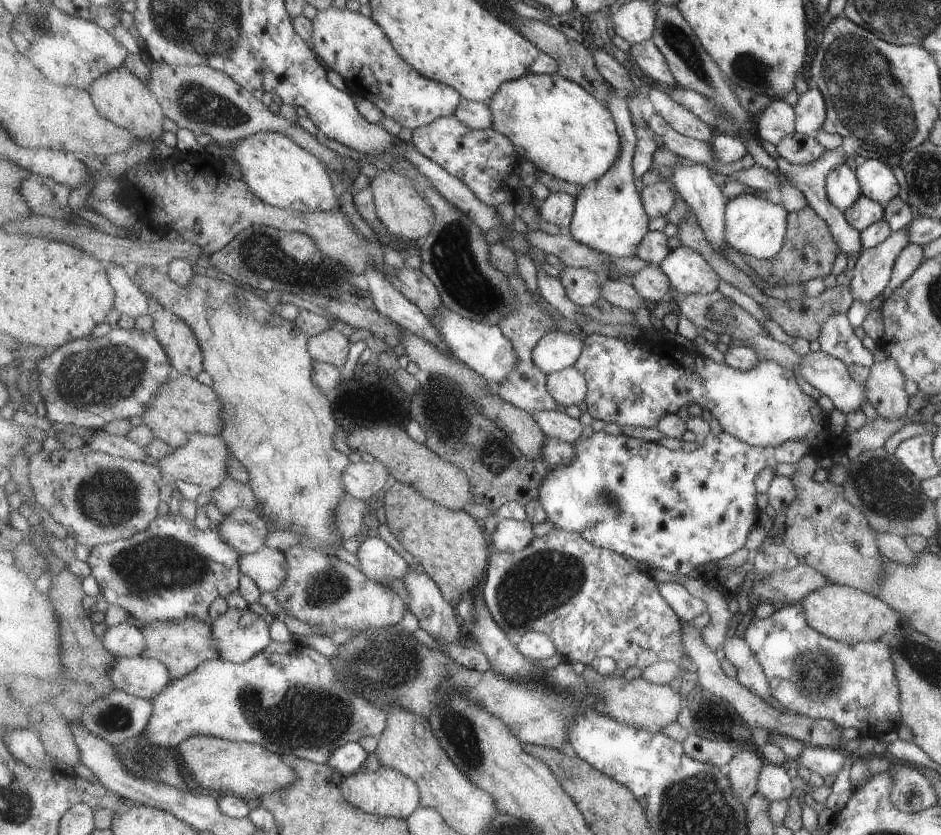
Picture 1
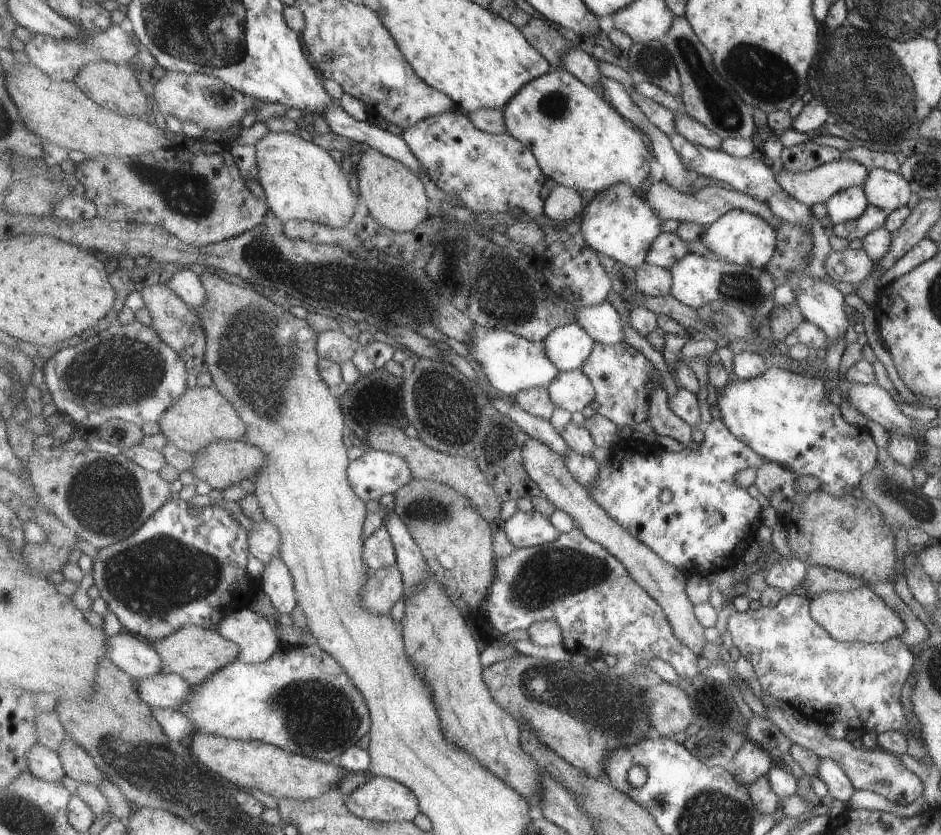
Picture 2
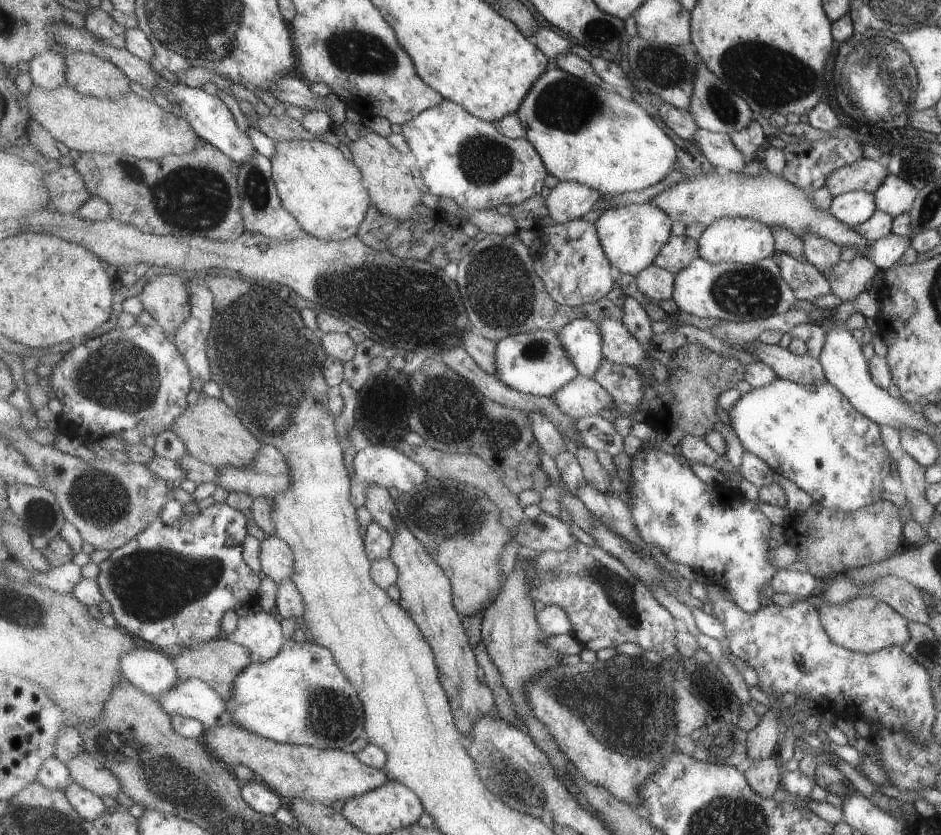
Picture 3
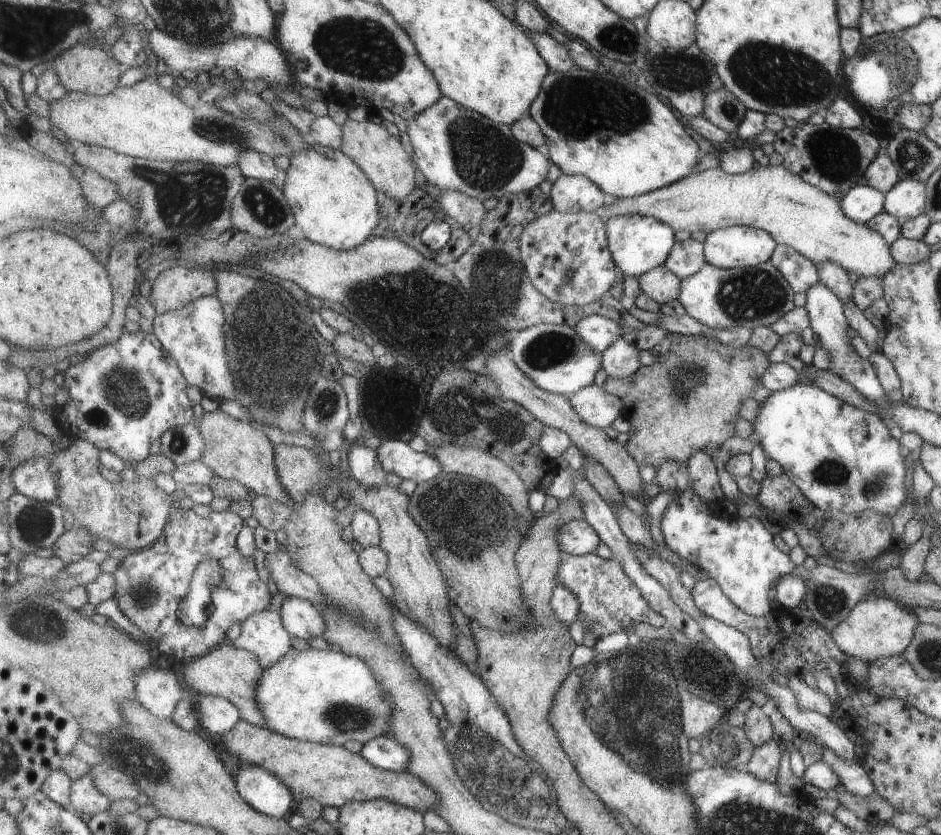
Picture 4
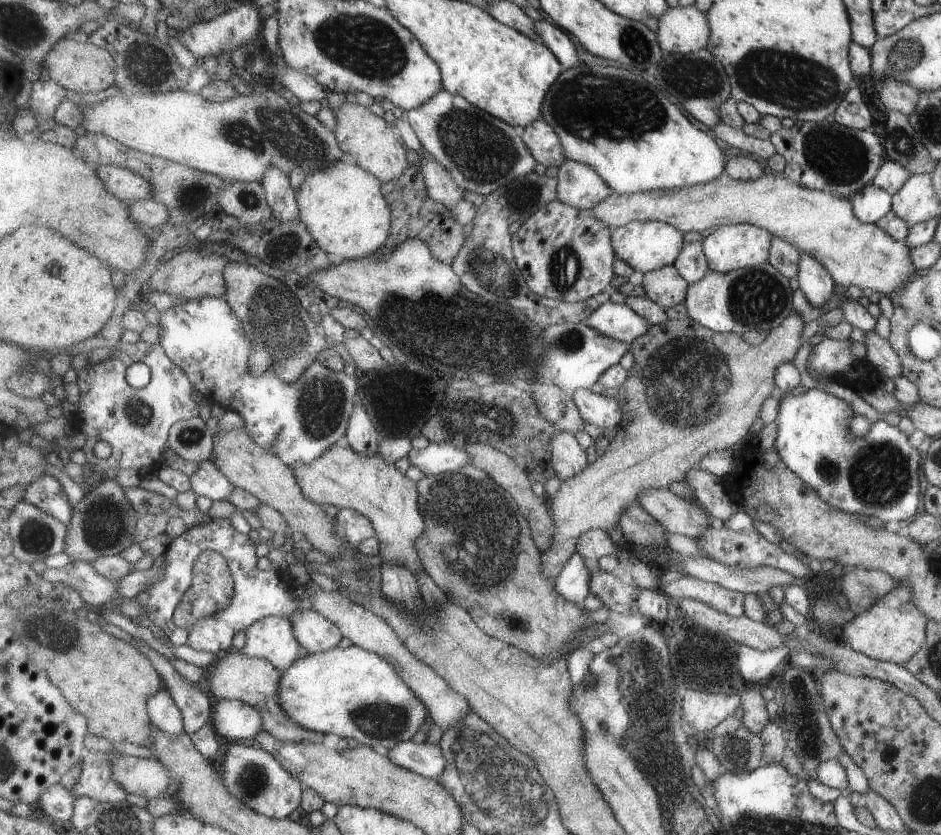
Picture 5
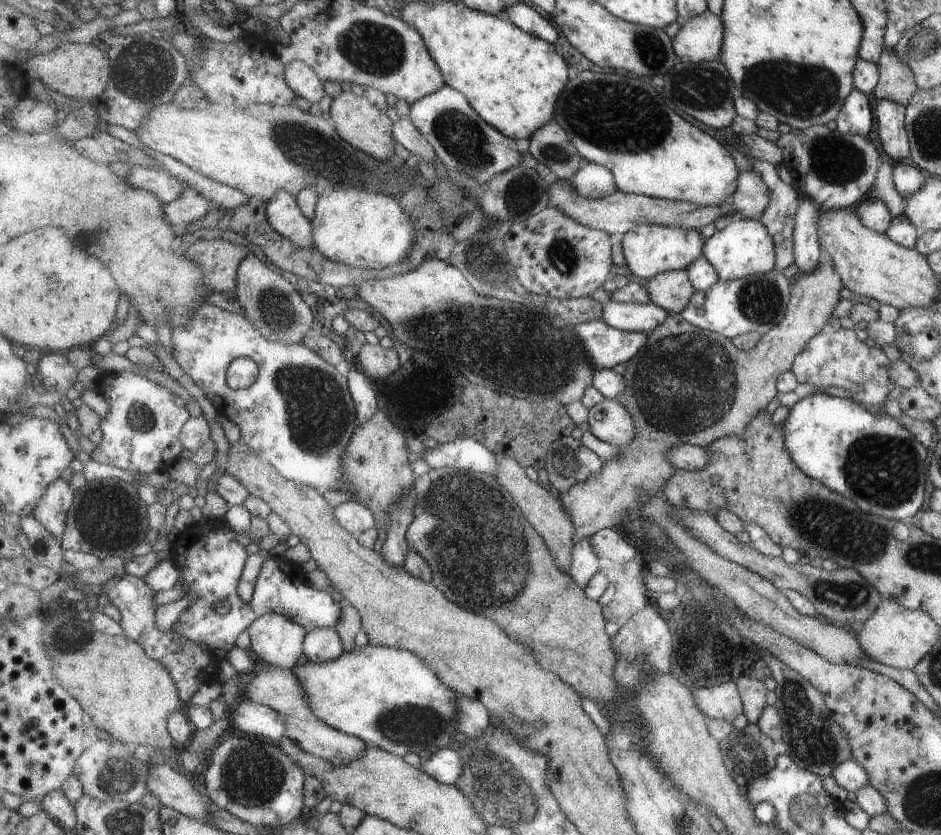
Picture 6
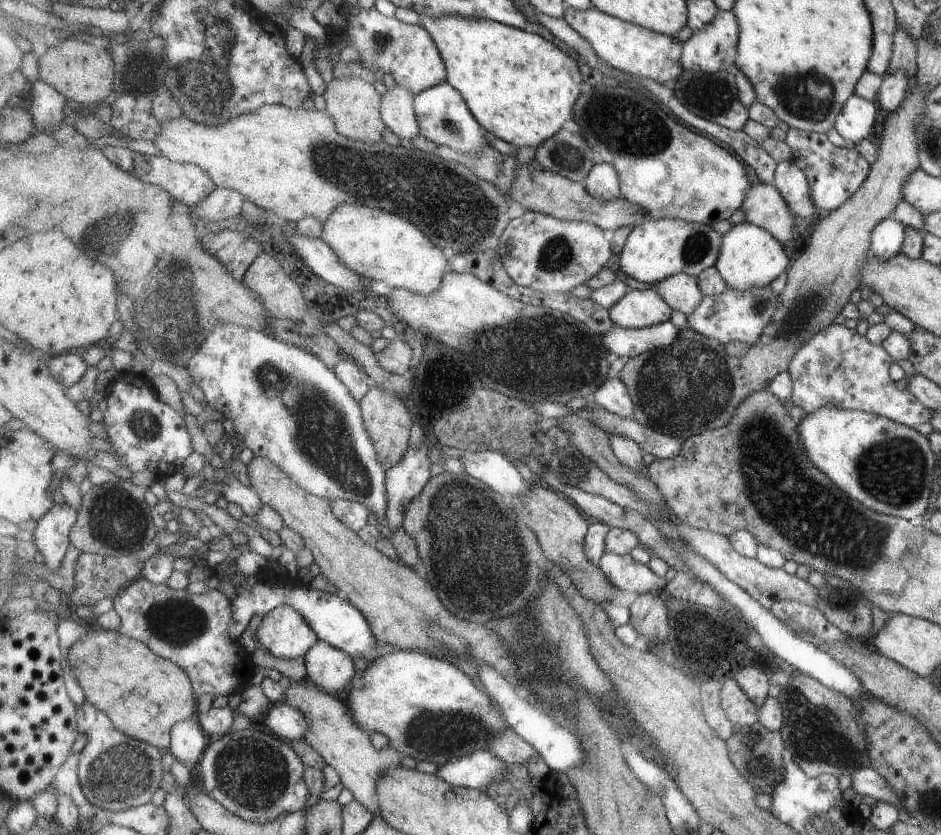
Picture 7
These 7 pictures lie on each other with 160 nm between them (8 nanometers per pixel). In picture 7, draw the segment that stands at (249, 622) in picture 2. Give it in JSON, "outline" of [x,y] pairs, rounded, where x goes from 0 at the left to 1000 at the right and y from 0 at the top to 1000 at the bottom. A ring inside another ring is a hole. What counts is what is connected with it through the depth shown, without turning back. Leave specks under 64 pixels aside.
{"outline":[[[303,725],[277,740],[271,756],[273,772],[302,789],[324,788],[339,766],[323,737]]]}

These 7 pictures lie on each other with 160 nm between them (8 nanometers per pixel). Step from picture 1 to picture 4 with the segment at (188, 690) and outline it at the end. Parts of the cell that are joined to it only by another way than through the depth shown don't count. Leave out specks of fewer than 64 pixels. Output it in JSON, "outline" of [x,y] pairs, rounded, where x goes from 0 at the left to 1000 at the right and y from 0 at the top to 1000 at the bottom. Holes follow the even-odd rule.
{"outline":[[[310,778],[290,800],[282,801],[277,819],[273,822],[273,838],[277,853],[286,862],[286,873],[315,886],[332,887],[342,891],[365,892],[371,886],[384,891],[392,890],[403,881],[412,881],[418,877],[418,853],[420,846],[413,841],[413,829],[401,814],[394,796],[379,786],[371,786],[362,778]]]}

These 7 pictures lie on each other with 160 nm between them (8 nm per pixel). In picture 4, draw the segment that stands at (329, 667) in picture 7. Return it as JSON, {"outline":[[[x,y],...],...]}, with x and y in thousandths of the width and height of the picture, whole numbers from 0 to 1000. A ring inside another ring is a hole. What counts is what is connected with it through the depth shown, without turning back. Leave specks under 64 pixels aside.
{"outline":[[[313,714],[305,715],[298,731],[303,752],[309,762],[324,768],[335,763],[345,765],[348,743],[343,740],[338,726],[328,719]]]}

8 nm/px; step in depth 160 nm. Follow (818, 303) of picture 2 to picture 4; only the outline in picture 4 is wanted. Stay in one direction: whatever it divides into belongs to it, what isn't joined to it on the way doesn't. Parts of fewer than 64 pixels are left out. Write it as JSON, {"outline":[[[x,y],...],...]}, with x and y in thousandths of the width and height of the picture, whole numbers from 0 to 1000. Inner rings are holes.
{"outline":[[[827,292],[819,309],[842,340],[843,350],[855,350],[862,341],[869,338],[867,319],[842,295]]]}

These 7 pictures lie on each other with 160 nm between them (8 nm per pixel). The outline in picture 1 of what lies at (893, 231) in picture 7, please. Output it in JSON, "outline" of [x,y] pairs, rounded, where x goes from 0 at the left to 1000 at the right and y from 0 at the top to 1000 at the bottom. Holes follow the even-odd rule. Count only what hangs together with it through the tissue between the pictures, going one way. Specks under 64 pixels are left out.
{"outline":[[[898,195],[881,204],[876,216],[876,224],[881,242],[894,254],[914,235],[910,206]]]}

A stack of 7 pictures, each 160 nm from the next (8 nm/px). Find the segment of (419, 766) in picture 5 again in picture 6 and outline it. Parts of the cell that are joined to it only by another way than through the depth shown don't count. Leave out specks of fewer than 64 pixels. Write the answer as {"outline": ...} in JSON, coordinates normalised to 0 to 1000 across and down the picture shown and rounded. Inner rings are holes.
{"outline":[[[469,897],[448,911],[446,920],[470,938],[484,940],[491,926],[491,910],[487,898]]]}

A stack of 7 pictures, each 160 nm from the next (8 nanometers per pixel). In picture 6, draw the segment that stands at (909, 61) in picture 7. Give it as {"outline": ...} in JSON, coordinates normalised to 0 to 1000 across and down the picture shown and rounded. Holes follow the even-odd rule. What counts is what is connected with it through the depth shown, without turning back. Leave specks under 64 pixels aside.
{"outline":[[[940,57],[931,77],[933,95],[928,104],[928,115],[962,127],[974,108],[968,83],[956,75],[948,57]]]}

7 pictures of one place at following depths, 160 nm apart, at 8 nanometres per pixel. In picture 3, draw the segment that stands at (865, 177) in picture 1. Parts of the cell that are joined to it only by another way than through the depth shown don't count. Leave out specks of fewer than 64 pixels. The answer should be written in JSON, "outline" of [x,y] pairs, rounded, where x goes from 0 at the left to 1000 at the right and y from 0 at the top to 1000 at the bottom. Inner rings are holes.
{"outline":[[[944,206],[927,231],[930,249],[950,260],[959,254],[965,254],[973,240],[976,228],[965,217],[957,216],[956,212]]]}

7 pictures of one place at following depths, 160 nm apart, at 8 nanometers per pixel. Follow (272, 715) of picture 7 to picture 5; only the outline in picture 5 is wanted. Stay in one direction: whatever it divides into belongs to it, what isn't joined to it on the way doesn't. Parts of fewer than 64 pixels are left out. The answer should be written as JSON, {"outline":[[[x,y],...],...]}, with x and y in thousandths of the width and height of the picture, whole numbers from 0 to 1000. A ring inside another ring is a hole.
{"outline":[[[254,837],[234,838],[225,860],[232,879],[247,889],[264,889],[279,873],[277,854]]]}

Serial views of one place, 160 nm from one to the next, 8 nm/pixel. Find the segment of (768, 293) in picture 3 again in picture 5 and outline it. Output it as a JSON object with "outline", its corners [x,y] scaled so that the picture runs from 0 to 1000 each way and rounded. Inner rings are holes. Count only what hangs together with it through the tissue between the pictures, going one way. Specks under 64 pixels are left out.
{"outline":[[[817,314],[802,320],[790,321],[775,327],[755,323],[748,335],[733,340],[730,357],[727,362],[731,378],[742,388],[765,400],[785,400],[811,395],[815,398],[827,393],[843,375],[843,354],[838,333],[827,326]]]}

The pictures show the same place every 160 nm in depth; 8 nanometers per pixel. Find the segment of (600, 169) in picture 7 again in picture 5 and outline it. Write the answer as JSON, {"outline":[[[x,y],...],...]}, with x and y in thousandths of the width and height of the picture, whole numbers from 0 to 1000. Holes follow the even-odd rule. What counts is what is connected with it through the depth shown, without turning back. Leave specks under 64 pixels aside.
{"outline":[[[600,193],[591,216],[593,241],[613,250],[628,253],[628,249],[652,232],[649,223],[639,213],[632,201],[617,194]]]}

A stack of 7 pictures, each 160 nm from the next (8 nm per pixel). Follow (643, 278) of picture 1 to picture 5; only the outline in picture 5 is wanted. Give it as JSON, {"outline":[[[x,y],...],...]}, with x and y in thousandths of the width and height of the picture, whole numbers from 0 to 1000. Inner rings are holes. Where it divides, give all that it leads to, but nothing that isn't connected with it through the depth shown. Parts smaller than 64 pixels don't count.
{"outline":[[[711,317],[684,328],[683,343],[691,359],[709,370],[728,362],[733,339]]]}

